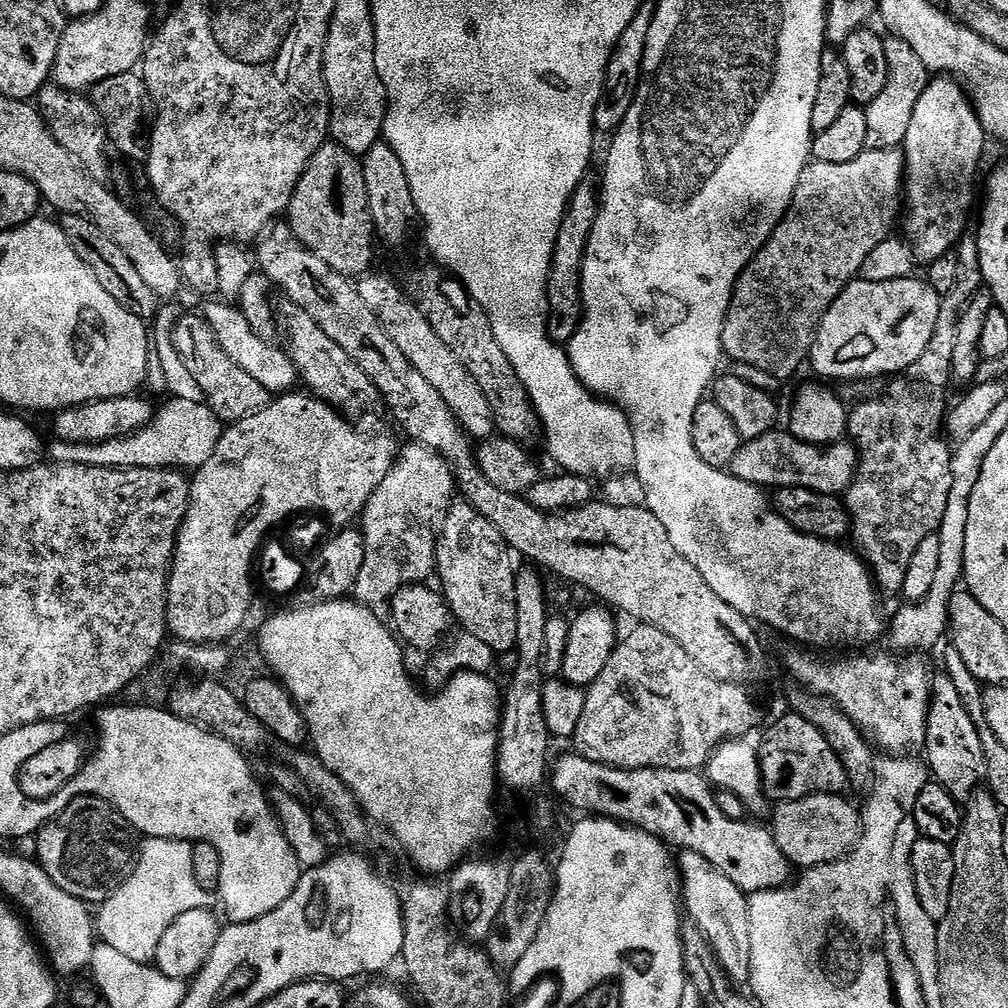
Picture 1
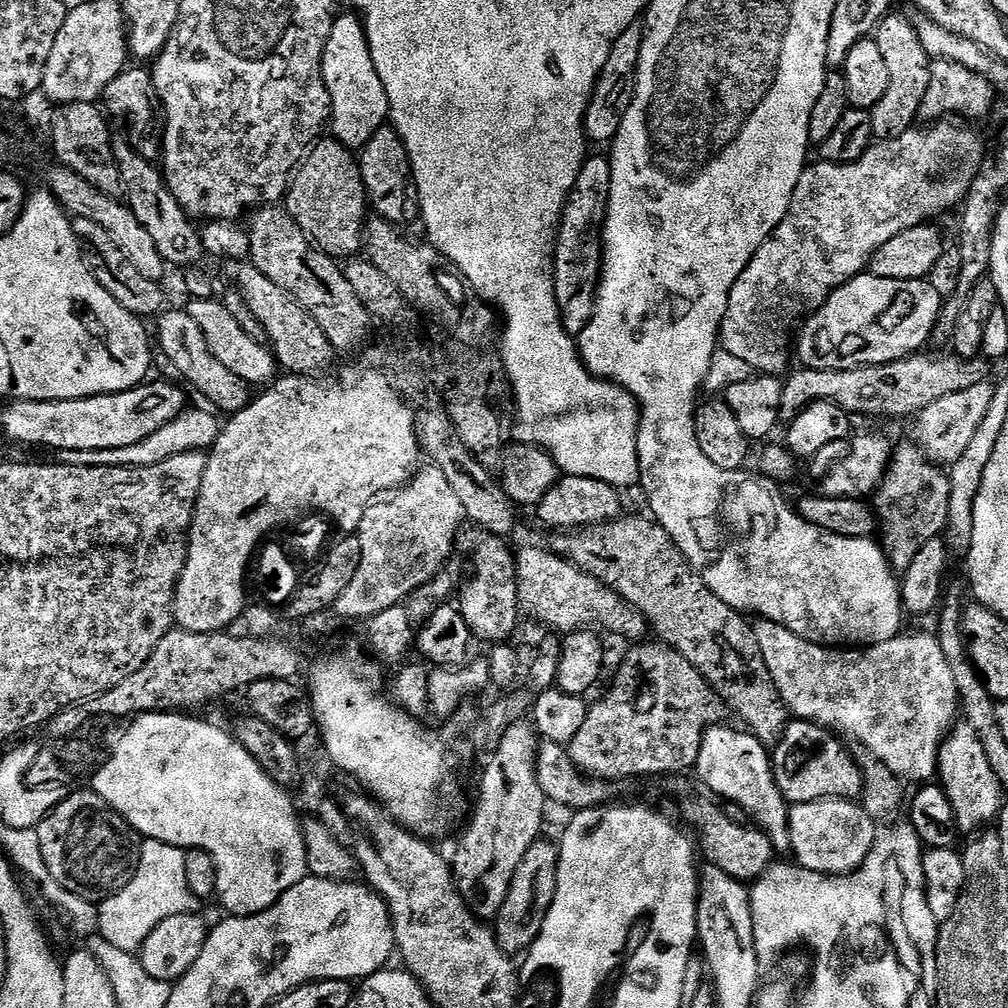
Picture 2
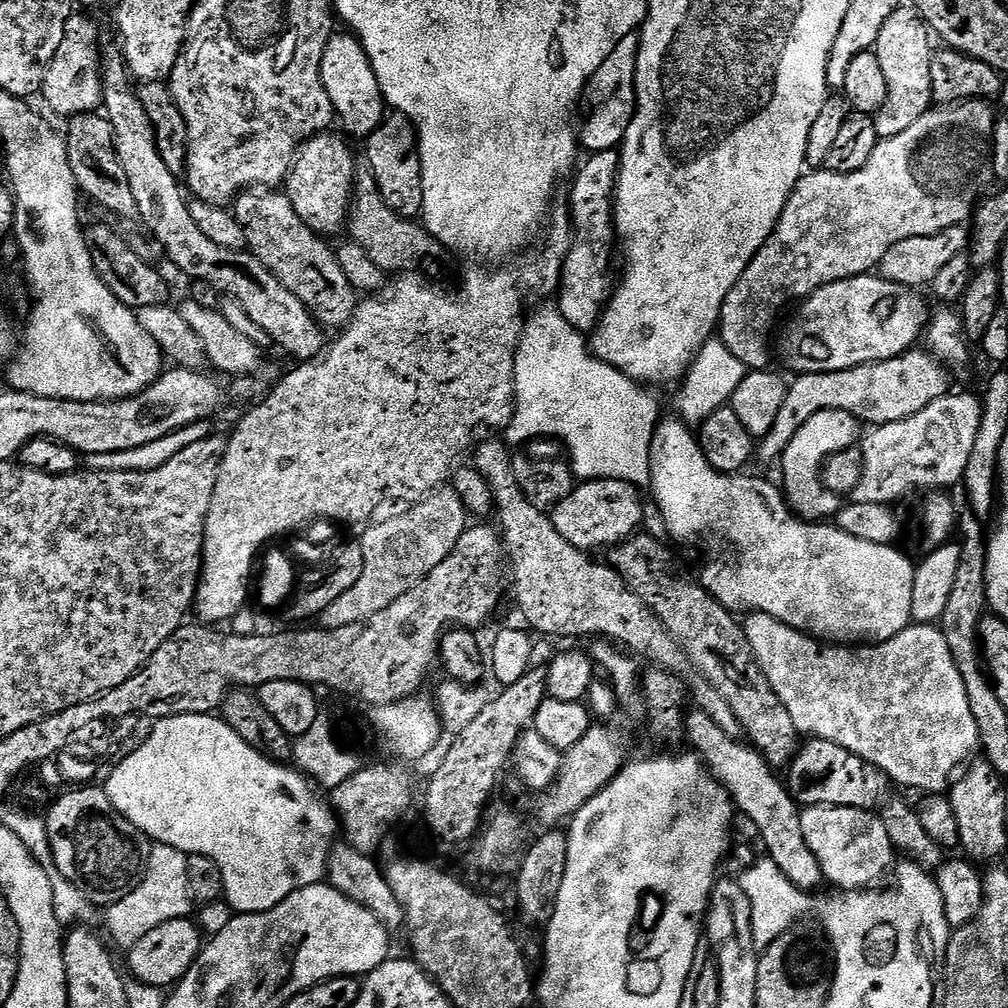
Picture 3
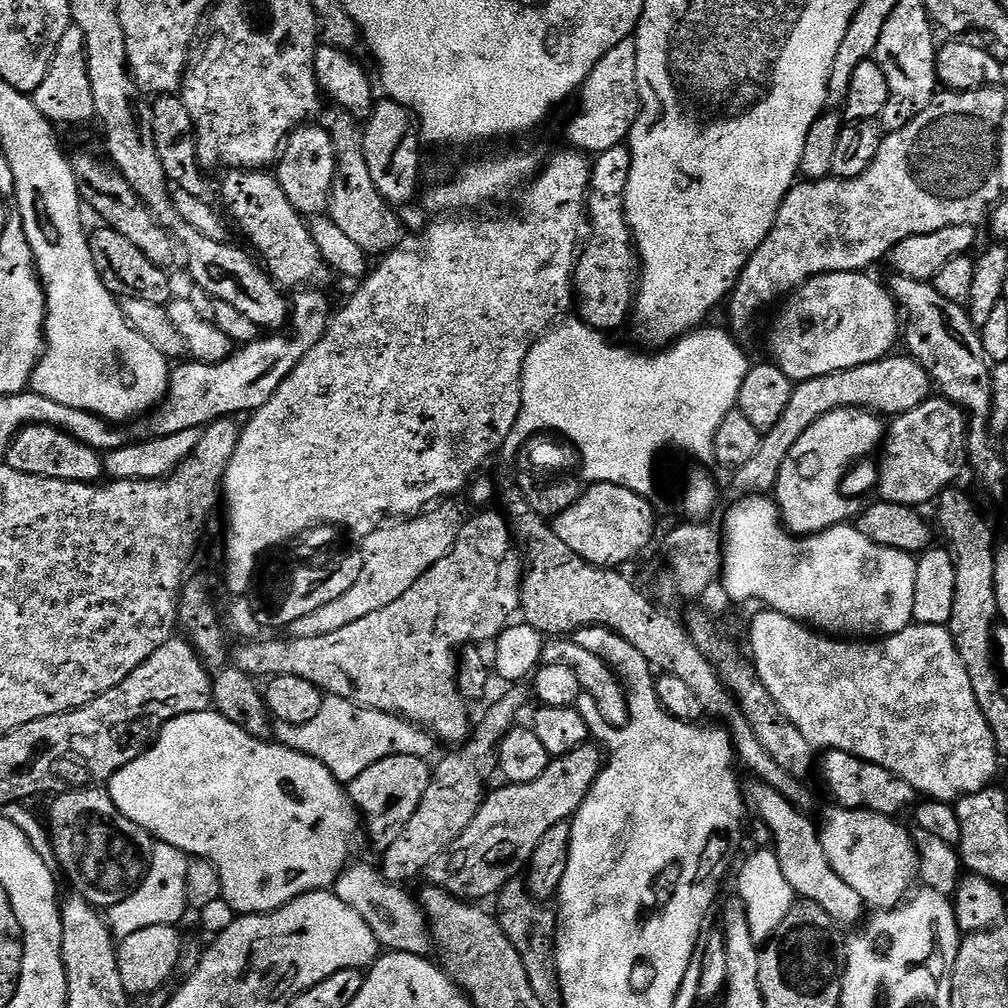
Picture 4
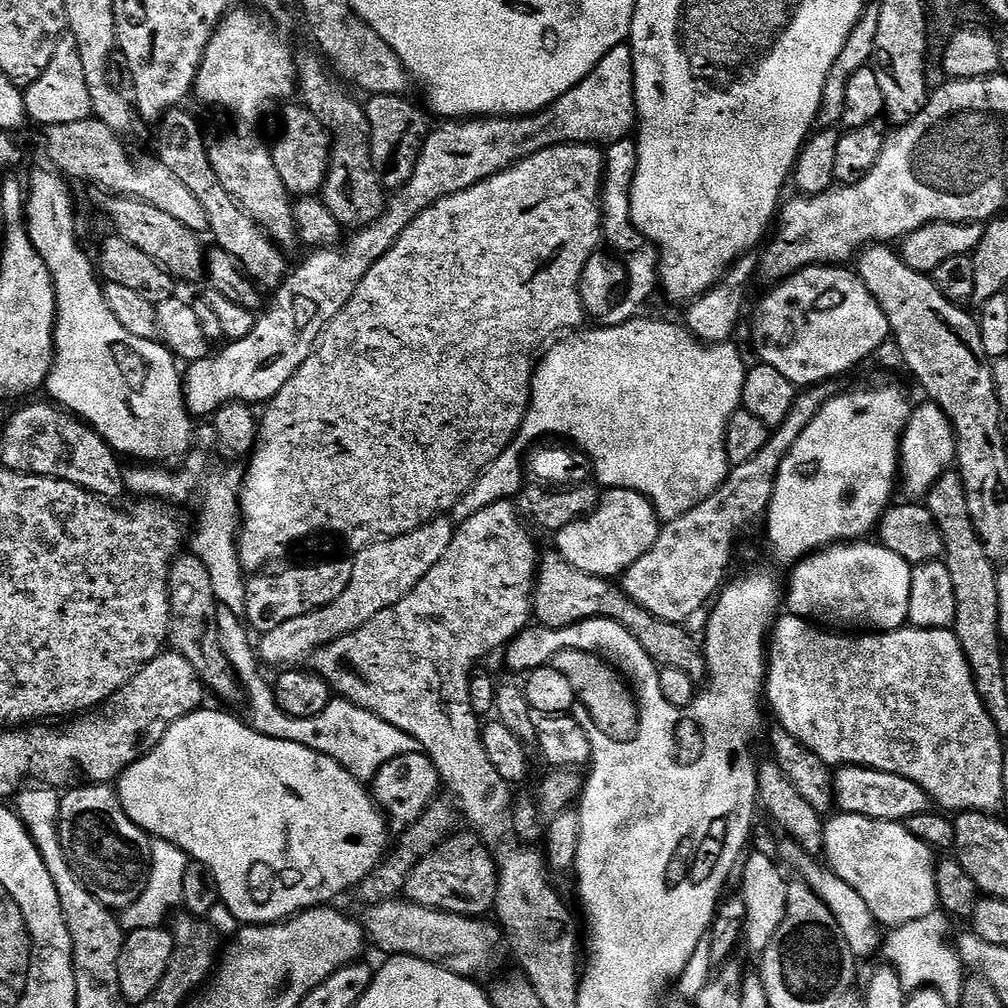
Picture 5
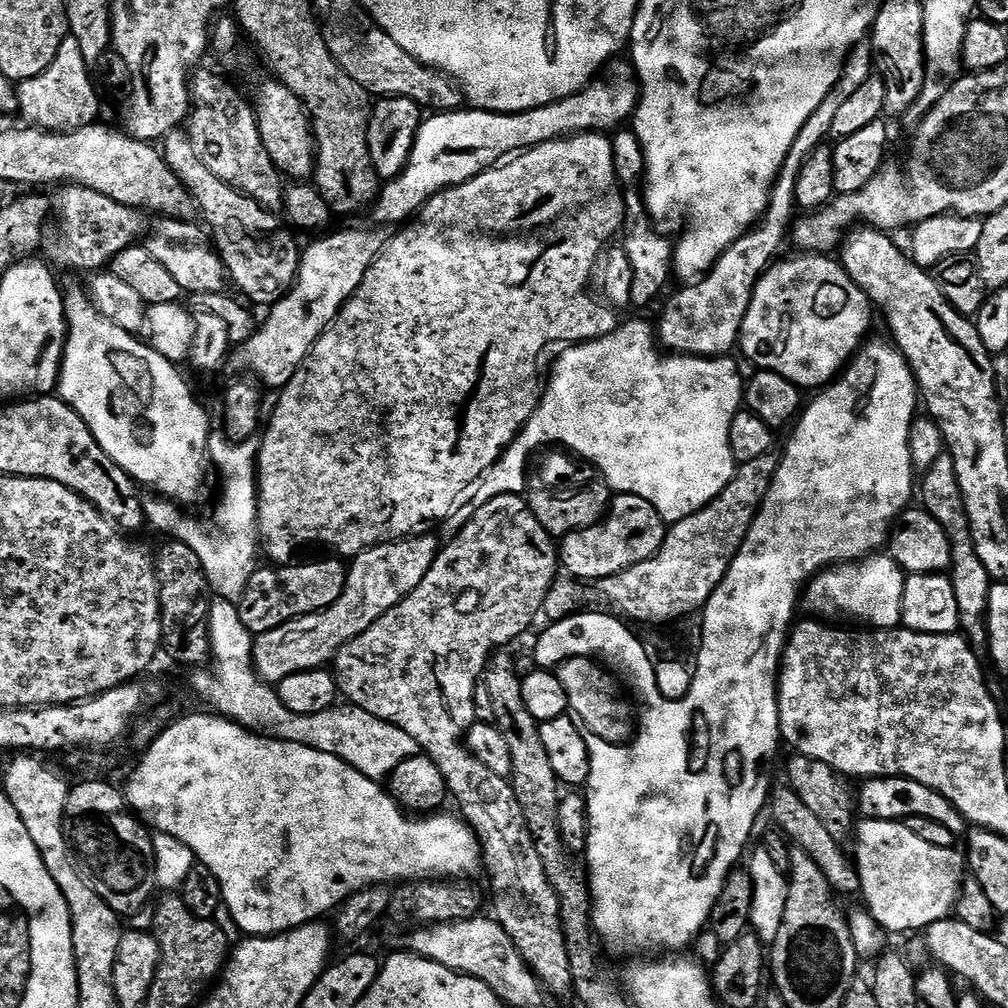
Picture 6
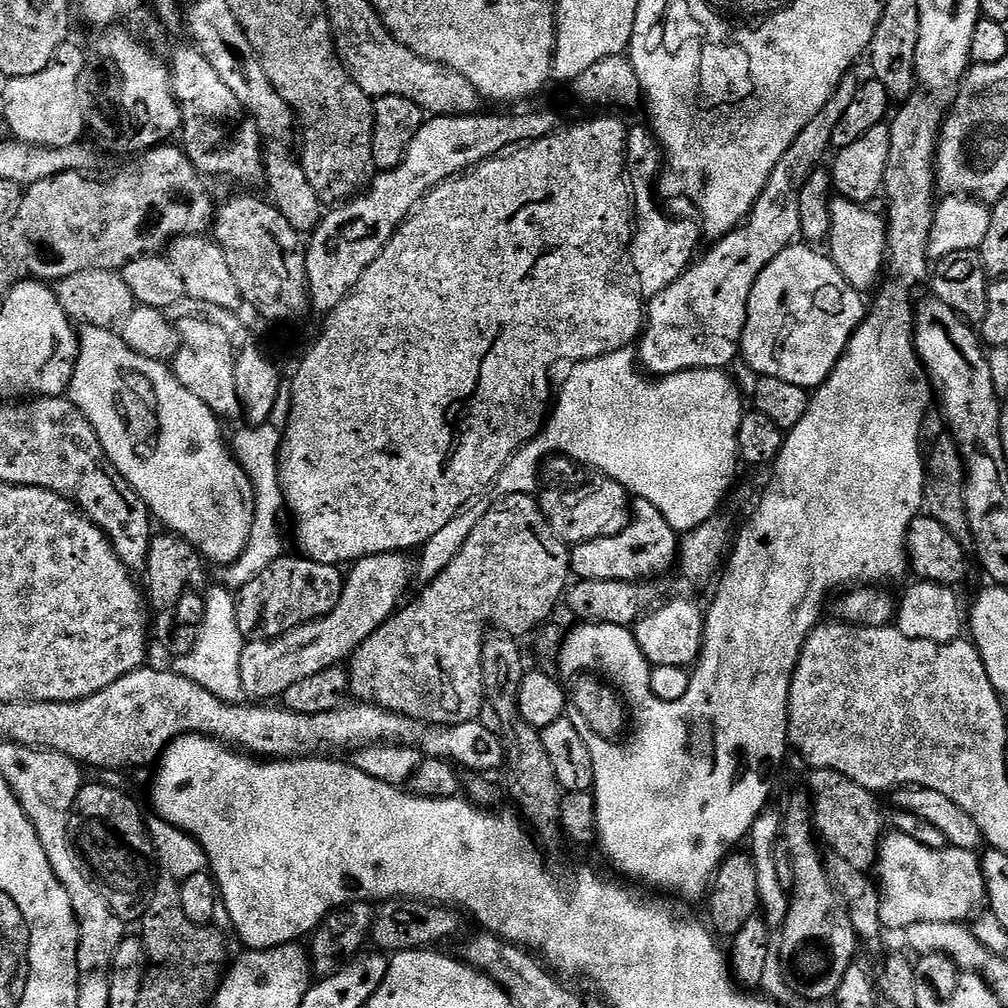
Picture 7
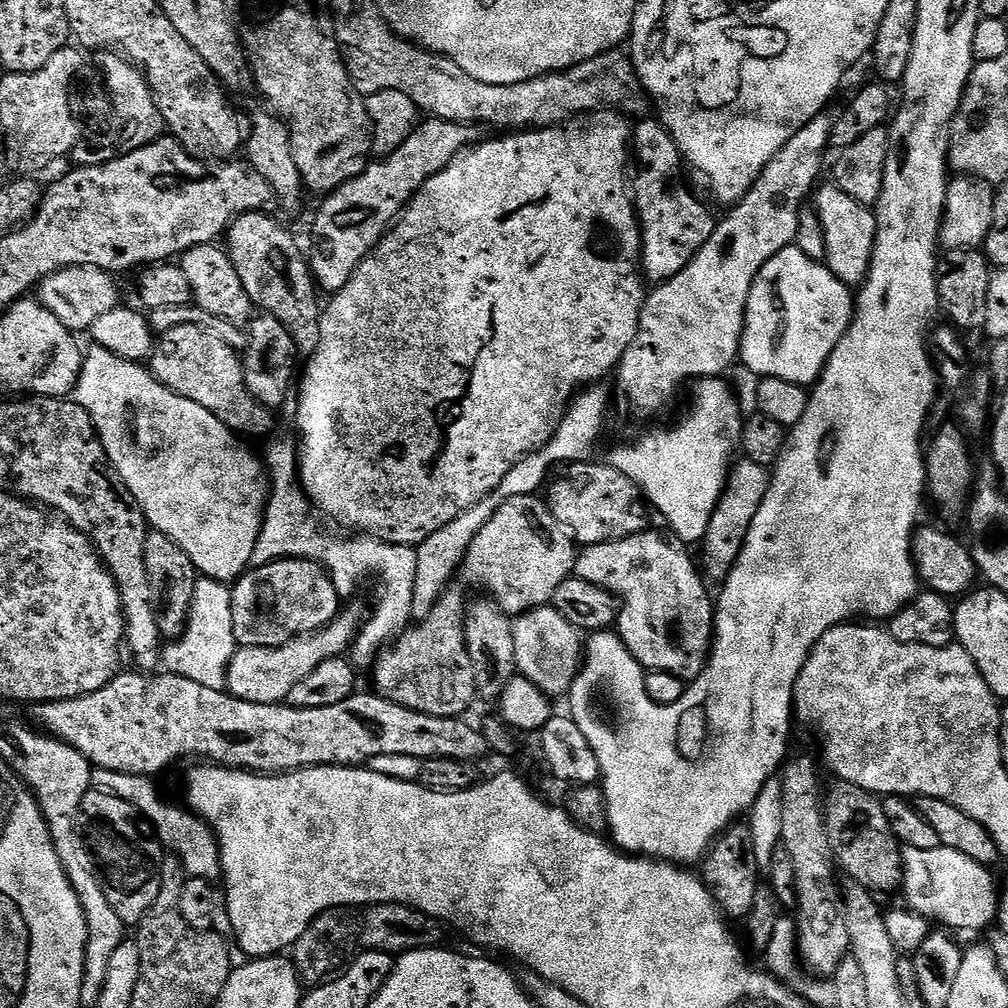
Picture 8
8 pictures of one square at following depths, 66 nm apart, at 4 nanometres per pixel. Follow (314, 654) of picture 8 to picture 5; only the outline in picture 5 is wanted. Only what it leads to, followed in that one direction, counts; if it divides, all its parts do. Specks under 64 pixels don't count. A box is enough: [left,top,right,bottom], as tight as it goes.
[258,518,454,666]

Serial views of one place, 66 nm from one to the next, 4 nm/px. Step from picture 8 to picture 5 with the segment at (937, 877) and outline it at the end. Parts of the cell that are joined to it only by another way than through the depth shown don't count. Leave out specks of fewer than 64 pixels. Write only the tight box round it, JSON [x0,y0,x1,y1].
[823,812,940,928]

